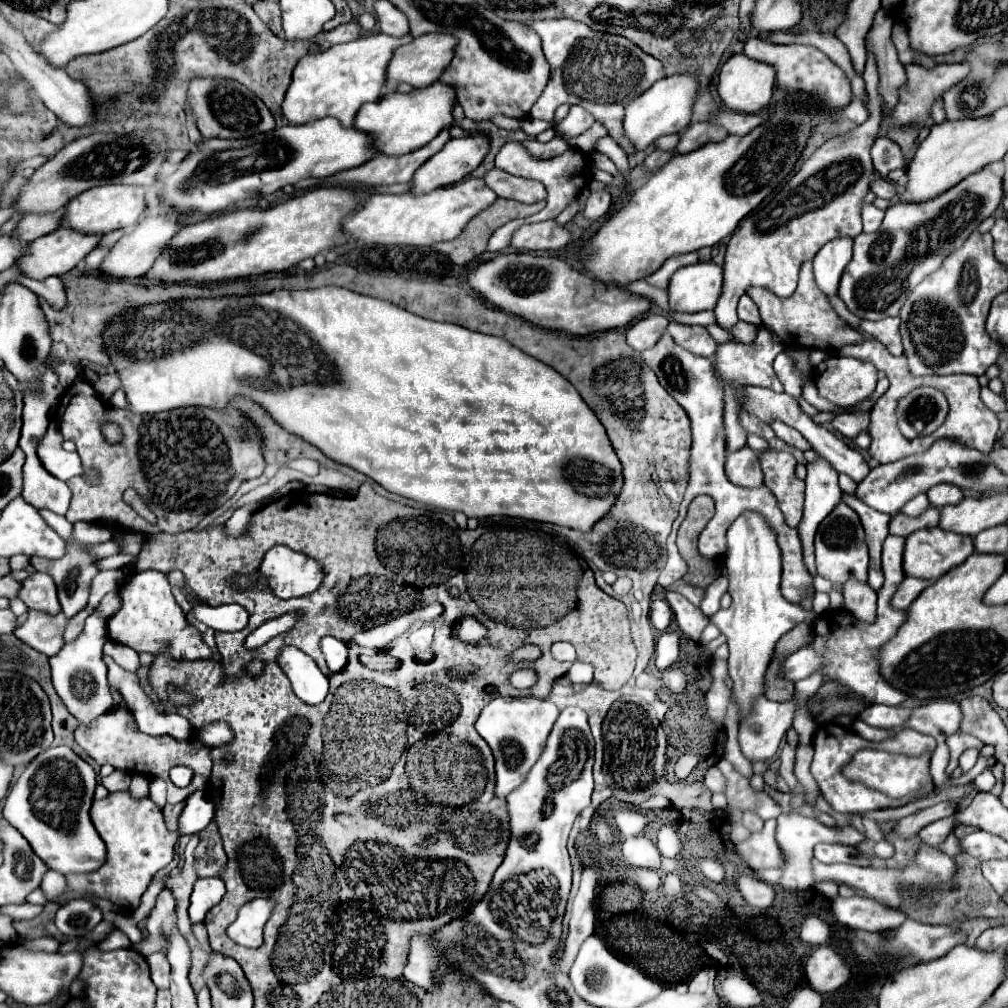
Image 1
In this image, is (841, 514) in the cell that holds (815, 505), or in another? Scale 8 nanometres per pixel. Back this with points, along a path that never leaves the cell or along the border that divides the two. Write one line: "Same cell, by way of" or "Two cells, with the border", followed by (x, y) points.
Two cells, with the border (817, 574), (817, 569), (815, 566), (815, 536), (819, 524), (821, 524), (821, 522), (831, 513), (831, 510), (834, 509), (834, 507), (841, 500)

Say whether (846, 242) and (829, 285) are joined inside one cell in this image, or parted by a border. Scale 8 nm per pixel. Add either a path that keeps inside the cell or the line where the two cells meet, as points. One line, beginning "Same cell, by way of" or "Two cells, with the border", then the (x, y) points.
Same cell, by way of (839, 264)

